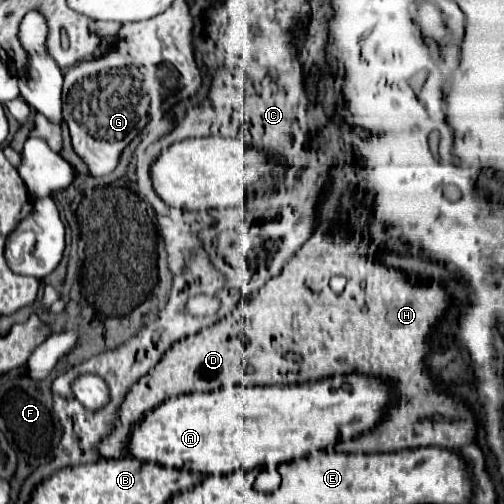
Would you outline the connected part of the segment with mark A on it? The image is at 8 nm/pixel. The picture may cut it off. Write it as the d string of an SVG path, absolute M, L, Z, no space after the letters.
M363 373L335 375L303 385L237 385L211 393L191 393L169 399L147 413L131 433L129 453L139 461L155 461L203 475L277 467L355 439L359 433L369 433L375 421L383 421L387 401L391 401L391 385L363 377Z

